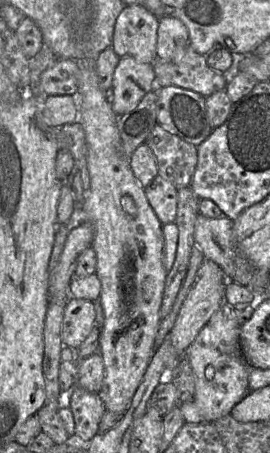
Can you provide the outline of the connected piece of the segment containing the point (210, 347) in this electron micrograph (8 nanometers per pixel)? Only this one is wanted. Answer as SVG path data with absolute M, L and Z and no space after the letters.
M224 303L208 320L196 335L185 351L194 373L194 396L191 401L180 402L179 407L185 423L210 423L218 418L230 414L232 408L241 401L249 392L248 375L250 367L247 364L240 345L240 326L234 312L233 306Z

